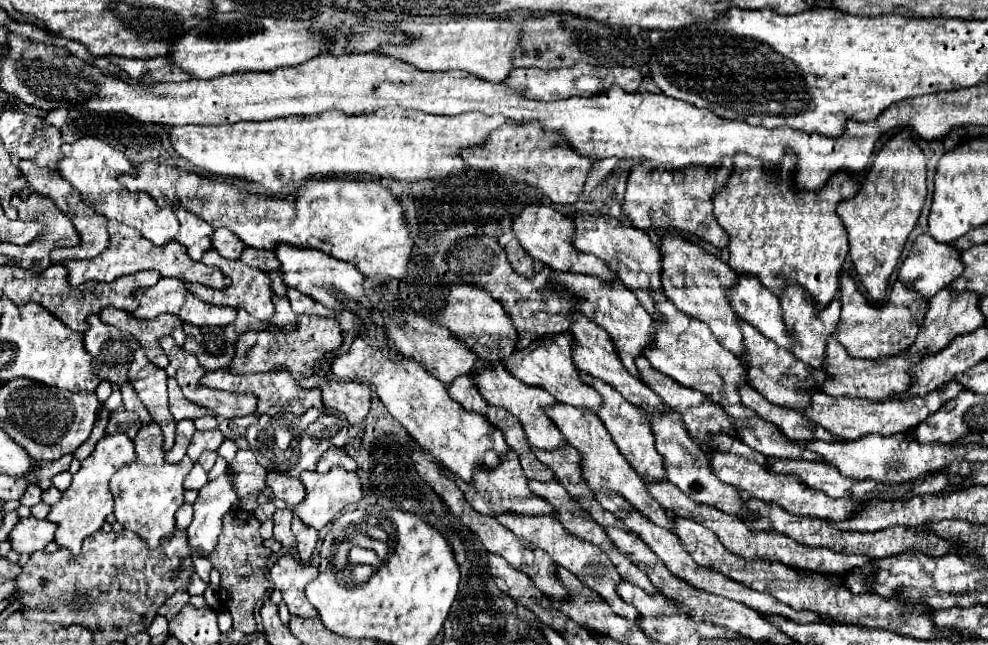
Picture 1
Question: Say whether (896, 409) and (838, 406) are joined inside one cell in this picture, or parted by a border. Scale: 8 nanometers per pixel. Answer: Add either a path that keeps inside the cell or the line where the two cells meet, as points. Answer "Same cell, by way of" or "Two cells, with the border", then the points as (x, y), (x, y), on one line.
Same cell, by way of (867, 408)

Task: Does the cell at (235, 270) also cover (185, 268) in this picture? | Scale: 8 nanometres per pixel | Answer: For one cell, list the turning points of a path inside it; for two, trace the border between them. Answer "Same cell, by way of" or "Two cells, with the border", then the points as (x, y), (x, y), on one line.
Two cells, with the border (201, 261), (205, 265), (218, 267), (223, 272), (223, 275), (230, 279), (230, 283), (224, 289), (211, 289), (211, 287), (201, 285)

